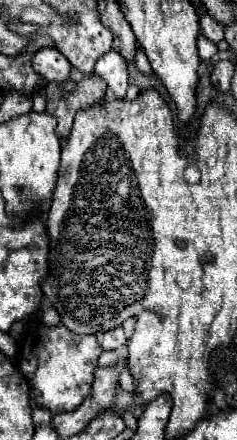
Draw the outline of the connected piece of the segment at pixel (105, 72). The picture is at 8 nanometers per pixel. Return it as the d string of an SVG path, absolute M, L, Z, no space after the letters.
M111 49L103 57L99 57L95 65L95 73L109 85L115 97L125 97L127 85L129 85L129 73L127 73L127 63L119 55L119 51Z

